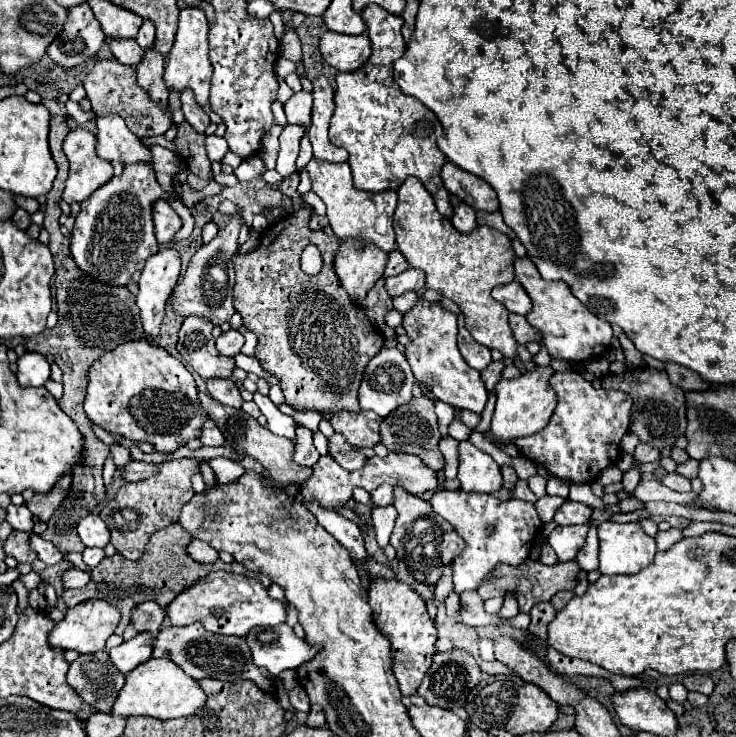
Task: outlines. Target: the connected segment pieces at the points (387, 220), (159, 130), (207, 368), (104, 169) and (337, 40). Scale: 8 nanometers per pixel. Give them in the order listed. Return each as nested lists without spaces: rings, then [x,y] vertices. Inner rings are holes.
[[[311,158],[305,170],[311,176],[313,192],[325,202],[327,218],[337,238],[359,238],[365,242],[377,244],[381,250],[391,252],[395,246],[395,232],[391,226],[397,206],[397,192],[383,190],[383,192],[363,192],[357,190],[351,182],[351,170],[347,162],[325,162]]]
[[[99,60],[95,64],[95,68],[83,80],[83,86],[87,90],[87,96],[89,96],[91,104],[93,104],[95,116],[107,116],[107,114],[121,116],[125,120],[125,124],[131,128],[131,132],[139,138],[159,136],[173,124],[169,106],[167,108],[157,106],[149,98],[149,94],[137,84],[135,70],[131,66],[119,64],[117,60]]]
[[[187,316],[179,330],[177,350],[181,360],[187,362],[201,378],[231,378],[235,360],[217,352],[211,328],[213,324],[207,318]]]
[[[75,128],[63,140],[63,152],[69,160],[69,176],[63,190],[67,204],[81,202],[113,176],[113,166],[95,152],[95,134]]]
[[[325,32],[319,40],[319,52],[323,60],[339,72],[353,72],[369,60],[371,42],[367,34],[345,36],[337,32]]]

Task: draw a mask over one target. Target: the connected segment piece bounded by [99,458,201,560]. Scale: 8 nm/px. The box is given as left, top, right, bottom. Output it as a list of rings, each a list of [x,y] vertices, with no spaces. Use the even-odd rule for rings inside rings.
[[[199,458],[161,462],[151,478],[135,484],[123,484],[115,498],[101,508],[99,516],[107,524],[111,532],[111,544],[121,556],[125,556],[127,560],[139,560],[139,554],[143,554],[143,548],[147,546],[151,534],[159,528],[169,526],[173,522],[173,516],[181,514],[181,508],[193,498],[191,476],[199,472],[199,462]]]

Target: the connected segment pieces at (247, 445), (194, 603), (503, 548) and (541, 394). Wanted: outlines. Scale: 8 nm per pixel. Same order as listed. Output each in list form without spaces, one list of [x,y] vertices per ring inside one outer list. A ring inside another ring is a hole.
[[[199,392],[199,400],[201,400],[201,406],[207,410],[209,418],[213,418],[219,426],[219,430],[223,432],[223,436],[227,438],[227,444],[231,448],[235,448],[237,452],[243,452],[251,458],[255,458],[257,462],[261,462],[265,466],[265,470],[273,476],[273,480],[277,484],[287,484],[287,482],[297,482],[297,484],[303,484],[303,480],[307,480],[307,476],[311,474],[311,468],[301,468],[293,462],[293,442],[289,438],[281,438],[281,436],[275,436],[271,430],[263,428],[255,418],[247,416],[243,410],[235,410],[235,408],[227,408],[223,404],[219,404],[217,400],[213,400],[209,394],[205,392]]]
[[[211,572],[175,596],[167,606],[167,614],[173,626],[201,622],[203,628],[215,634],[247,636],[253,626],[275,626],[285,622],[285,602],[269,598],[267,590],[255,578],[231,572]]]
[[[439,490],[431,498],[431,506],[437,514],[449,520],[459,536],[465,540],[465,548],[453,560],[453,584],[461,594],[463,590],[477,590],[483,580],[487,580],[489,572],[493,572],[497,562],[505,562],[511,566],[527,560],[533,540],[541,528],[541,520],[533,504],[525,500],[507,500],[499,502],[491,494],[475,494],[463,490]],[[487,526],[493,526],[495,532],[487,534]]]
[[[535,366],[535,370],[523,372],[517,378],[511,378],[511,380],[501,378],[495,386],[497,404],[491,420],[491,430],[485,436],[497,442],[513,442],[513,438],[531,436],[539,432],[549,422],[557,406],[557,396],[549,384],[549,378],[553,376],[553,372],[555,370],[551,366]]]

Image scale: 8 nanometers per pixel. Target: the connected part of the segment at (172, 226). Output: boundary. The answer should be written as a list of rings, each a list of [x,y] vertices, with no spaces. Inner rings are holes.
[[[165,200],[155,202],[153,220],[155,220],[155,234],[157,234],[159,244],[169,244],[171,238],[181,228],[181,218],[177,216],[177,212]]]

